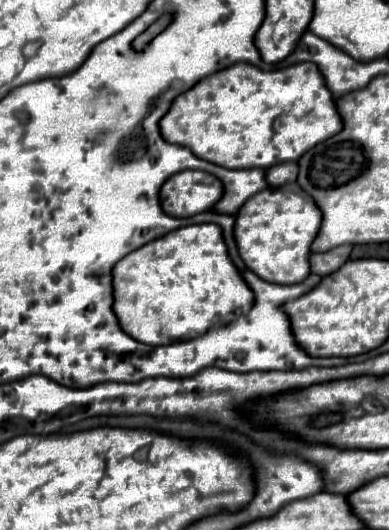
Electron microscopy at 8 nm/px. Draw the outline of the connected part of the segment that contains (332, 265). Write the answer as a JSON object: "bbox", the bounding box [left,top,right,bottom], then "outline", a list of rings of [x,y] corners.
{"bbox":[312,246,352,276],"outline":[[[340,246],[330,254],[312,254],[312,272],[320,276],[328,276],[336,272],[344,262],[348,262],[350,252],[352,252],[352,246]]]}

